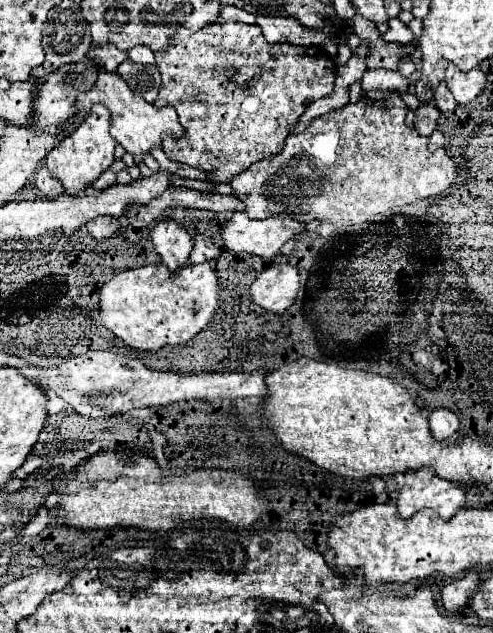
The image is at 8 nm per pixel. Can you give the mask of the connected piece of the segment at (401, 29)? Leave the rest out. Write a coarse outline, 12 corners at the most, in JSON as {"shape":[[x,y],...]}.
{"shape":[[389,19],[391,29],[385,41],[409,43],[409,27],[399,19]]}

